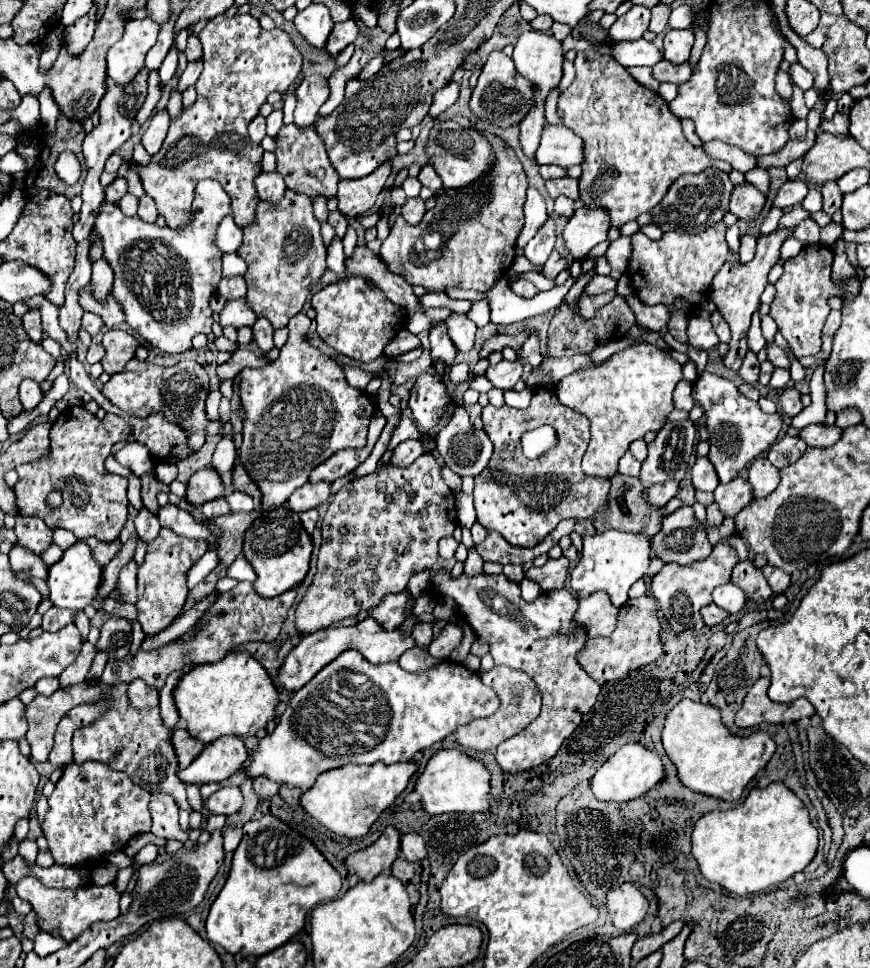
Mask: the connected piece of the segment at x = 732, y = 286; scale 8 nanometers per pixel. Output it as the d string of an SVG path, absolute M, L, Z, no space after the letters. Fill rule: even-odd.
M775 230L771 236L765 236L765 238L759 238L757 240L757 252L755 252L755 258L747 264L741 264L741 266L731 266L731 264L725 264L721 268L721 272L717 272L717 276L713 278L713 284L709 288L709 298L715 302L717 310L721 312L721 316L727 320L729 328L731 328L731 340L729 340L729 352L723 356L723 364L731 370L739 370L741 362L743 362L743 356L745 352L749 350L747 348L747 330L749 330L749 324L751 324L751 316L757 312L759 308L759 298L765 290L765 284L767 284L767 274L771 270L771 266L779 260L779 248L781 248L781 242L791 236L791 230Z

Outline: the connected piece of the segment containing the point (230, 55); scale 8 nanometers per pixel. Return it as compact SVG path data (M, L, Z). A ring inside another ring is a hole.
M235 14L233 18L215 16L205 24L205 28L199 32L199 40L203 44L203 72L195 84L197 100L193 106L183 108L179 118L175 118L169 126L169 134L157 154L151 156L149 164L141 166L137 164L137 174L141 178L143 190L147 196L155 200L155 206L161 216L165 216L167 226L183 226L189 220L191 214L191 200L195 186L199 180L217 180L225 192L231 196L231 210L235 222L245 228L253 222L255 206L259 202L259 196L253 186L253 178L257 172L261 172L261 156L263 148L261 144L253 144L247 134L247 124L259 114L261 104L265 104L269 92L285 92L289 84L297 78L301 72L301 54L293 46L287 32L273 28L263 30L259 20L251 14Z

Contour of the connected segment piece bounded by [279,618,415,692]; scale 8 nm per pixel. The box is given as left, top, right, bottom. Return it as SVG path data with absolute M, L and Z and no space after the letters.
M365 618L363 622L351 626L351 628L339 628L339 626L329 626L323 628L321 632L303 636L301 642L297 644L297 648L293 648L293 652L289 652L289 656L285 658L285 664L281 666L279 672L279 684L283 690L295 692L301 686L305 686L325 664L329 664L331 660L335 660L341 652L355 648L359 650L371 664L383 664L383 662L391 662L391 660L399 660L399 656L407 650L413 648L415 642L411 636L403 636L399 630L387 632L383 630L373 618Z

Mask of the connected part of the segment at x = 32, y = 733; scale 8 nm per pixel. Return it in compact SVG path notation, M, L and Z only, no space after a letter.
M99 682L77 684L65 690L57 690L51 696L35 696L31 704L25 706L25 718L29 724L27 742L31 746L31 756L37 762L45 762L53 747L55 728L59 720L77 704L87 700L97 700L101 694Z

